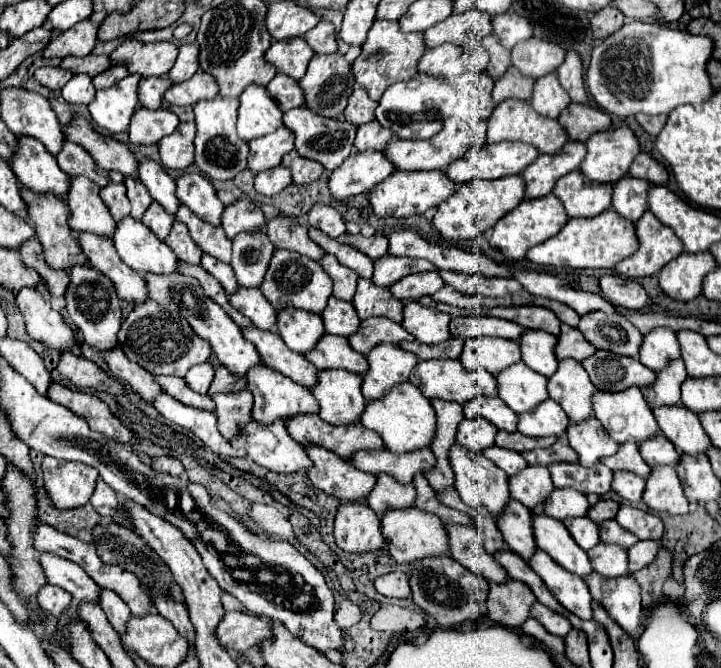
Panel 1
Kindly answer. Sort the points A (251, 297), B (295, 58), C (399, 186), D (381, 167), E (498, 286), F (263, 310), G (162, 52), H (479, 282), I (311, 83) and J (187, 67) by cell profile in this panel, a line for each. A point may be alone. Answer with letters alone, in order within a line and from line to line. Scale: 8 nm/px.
A F
B
C
D
E H
G
I
J

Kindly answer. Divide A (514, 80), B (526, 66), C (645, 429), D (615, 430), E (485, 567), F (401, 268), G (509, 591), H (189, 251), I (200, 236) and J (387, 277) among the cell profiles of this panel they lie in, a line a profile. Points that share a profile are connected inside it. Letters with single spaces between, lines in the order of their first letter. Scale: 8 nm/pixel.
A
B
C D
E
F J
G
H
I

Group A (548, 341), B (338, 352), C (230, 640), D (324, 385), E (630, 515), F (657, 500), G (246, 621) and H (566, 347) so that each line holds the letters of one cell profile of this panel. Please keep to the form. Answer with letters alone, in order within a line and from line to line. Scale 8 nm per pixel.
A
B
C G
D
E
F
H

